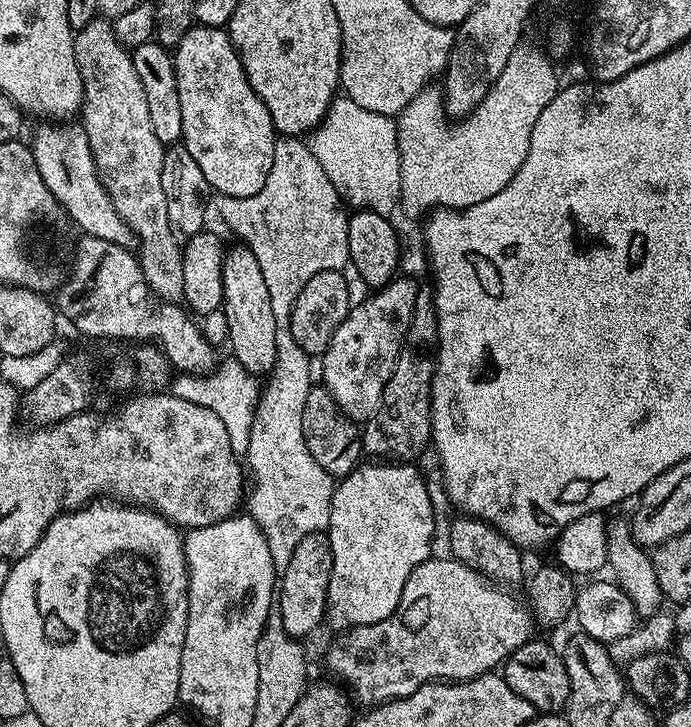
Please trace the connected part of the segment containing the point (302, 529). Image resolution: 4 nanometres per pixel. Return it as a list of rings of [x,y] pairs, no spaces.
[[[300,138],[277,139],[274,162],[270,166],[270,174],[266,174],[266,186],[262,186],[258,194],[250,194],[250,198],[217,195],[215,199],[216,212],[220,215],[221,222],[240,239],[237,241],[242,242],[243,247],[251,250],[254,258],[258,258],[258,266],[262,266],[262,278],[266,278],[266,286],[270,290],[270,307],[274,310],[276,357],[272,371],[267,373],[268,385],[263,385],[254,414],[253,428],[250,430],[246,455],[250,491],[246,496],[246,512],[262,530],[270,546],[270,558],[274,558],[274,566],[282,570],[290,562],[294,546],[298,546],[304,536],[327,529],[334,491],[334,477],[322,470],[318,462],[314,462],[314,457],[306,446],[306,438],[302,438],[302,410],[306,406],[306,394],[310,394],[314,387],[313,361],[308,352],[302,350],[298,342],[294,342],[294,334],[290,334],[290,314],[298,294],[302,294],[302,286],[306,286],[306,282],[310,282],[314,274],[322,274],[322,270],[338,272],[349,267],[349,213],[309,145]]]

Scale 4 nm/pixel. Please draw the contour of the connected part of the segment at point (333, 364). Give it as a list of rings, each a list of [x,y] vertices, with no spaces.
[[[393,278],[383,288],[373,291],[369,300],[349,308],[348,316],[334,330],[334,338],[322,354],[323,387],[351,420],[366,422],[382,402],[382,390],[394,374],[400,347],[404,344],[410,318],[416,309],[418,285],[412,280]]]

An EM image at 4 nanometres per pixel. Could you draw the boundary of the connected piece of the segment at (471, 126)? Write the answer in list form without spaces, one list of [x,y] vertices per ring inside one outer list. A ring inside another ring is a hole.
[[[527,43],[517,47],[502,74],[498,74],[498,82],[490,86],[487,100],[463,117],[457,128],[448,128],[450,120],[444,111],[444,96],[436,86],[419,92],[400,111],[395,122],[401,156],[399,207],[402,212],[423,217],[429,210],[438,208],[478,206],[478,202],[494,198],[518,174],[518,166],[526,162],[526,150],[530,150],[530,134],[534,134],[538,114],[550,106],[562,87],[552,65],[555,63],[541,49],[540,52]]]

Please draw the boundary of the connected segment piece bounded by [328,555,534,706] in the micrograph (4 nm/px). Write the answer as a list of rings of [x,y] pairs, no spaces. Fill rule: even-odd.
[[[447,555],[438,556],[422,561],[412,571],[410,578],[406,578],[398,606],[386,618],[382,618],[382,622],[341,631],[337,635],[340,637],[329,646],[328,668],[354,700],[356,695],[357,705],[375,706],[406,698],[423,684],[473,680],[484,676],[487,672],[499,669],[508,656],[514,654],[514,650],[533,639],[533,615],[521,597],[520,601],[518,597],[511,596],[507,587],[489,580],[481,572],[475,572],[461,560],[453,560]]]

